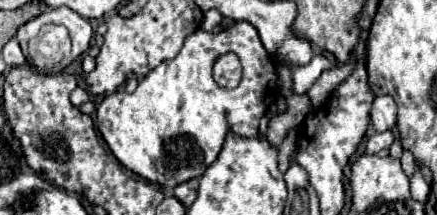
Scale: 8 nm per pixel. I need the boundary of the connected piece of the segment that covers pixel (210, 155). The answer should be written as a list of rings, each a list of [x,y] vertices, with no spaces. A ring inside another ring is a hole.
[[[236,22],[234,26],[220,30],[216,34],[206,30],[194,32],[192,36],[186,38],[176,58],[164,60],[160,66],[148,72],[132,94],[124,90],[108,94],[96,110],[96,126],[100,126],[102,138],[106,140],[112,154],[122,162],[122,166],[150,180],[152,184],[174,188],[206,172],[206,168],[218,158],[218,152],[222,150],[222,140],[226,138],[228,130],[238,132],[240,136],[256,136],[258,122],[268,110],[268,106],[274,102],[276,92],[278,92],[276,68],[260,42],[256,28],[248,22]],[[224,52],[236,52],[244,68],[240,84],[232,90],[218,86],[212,78],[212,66],[216,58]]]

